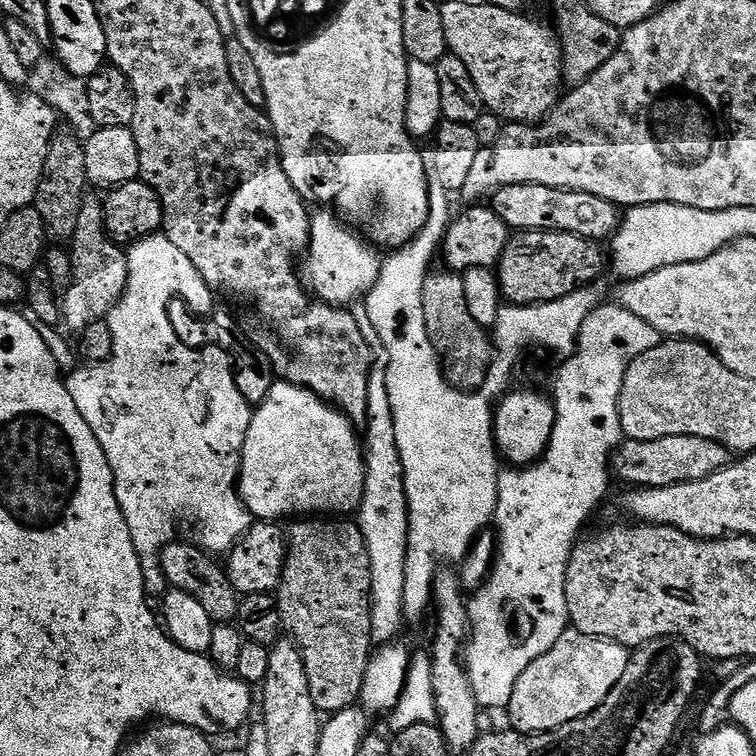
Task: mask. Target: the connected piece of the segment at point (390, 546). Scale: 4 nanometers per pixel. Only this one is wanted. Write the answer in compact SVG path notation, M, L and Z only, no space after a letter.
M373 363L372 373L368 379L366 394L368 418L368 440L366 436L366 463L364 466L364 497L358 509L358 527L368 544L368 557L372 571L372 639L376 642L388 642L403 624L404 587L406 586L406 558L408 557L408 499L404 489L404 467L400 461L400 451L394 438L394 414L390 410L390 394L386 391L386 370L384 364Z

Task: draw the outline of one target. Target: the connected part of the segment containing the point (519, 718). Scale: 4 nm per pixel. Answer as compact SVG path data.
M569 627L560 635L558 642L554 642L554 646L546 650L546 654L530 662L530 666L526 666L526 670L522 670L522 674L516 680L506 709L506 715L512 719L511 727L515 731L529 734L553 732L555 728L566 726L566 722L574 722L590 714L607 698L610 690L618 682L618 678L622 678L629 659L629 649L623 644L615 644L612 640L603 640L597 636L587 636L576 628Z

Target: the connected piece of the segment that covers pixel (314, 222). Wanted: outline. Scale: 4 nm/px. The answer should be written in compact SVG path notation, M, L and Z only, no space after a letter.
M335 211L332 212L320 212L317 216L315 213L311 217L304 264L302 260L302 280L307 291L317 301L352 306L356 299L359 301L367 297L368 291L374 286L380 273L382 256L367 239L364 241L358 233L351 232L339 220L341 217Z

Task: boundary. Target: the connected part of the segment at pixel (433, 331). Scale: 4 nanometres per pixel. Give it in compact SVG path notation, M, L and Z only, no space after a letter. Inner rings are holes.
M441 269L430 272L423 283L423 320L426 322L427 336L441 359L448 384L460 391L479 391L488 377L494 346L489 333L478 326L470 315L463 277L451 270Z

